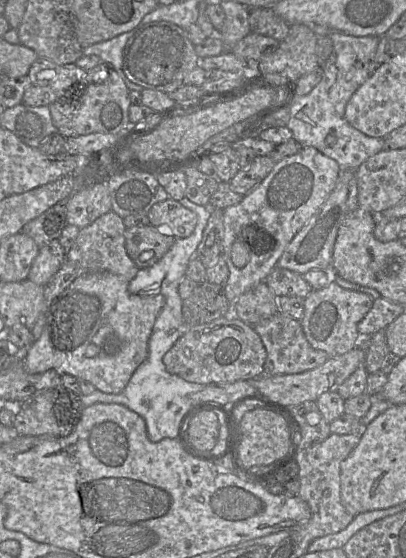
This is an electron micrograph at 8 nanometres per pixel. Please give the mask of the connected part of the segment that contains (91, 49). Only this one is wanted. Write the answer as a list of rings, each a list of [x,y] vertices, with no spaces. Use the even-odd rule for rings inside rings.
[[[132,31],[124,32],[107,41],[98,42],[83,48],[83,54],[99,56],[103,62],[108,63],[119,74],[129,91],[136,90],[142,92],[144,88],[127,78],[122,69],[123,50],[132,36]]]

